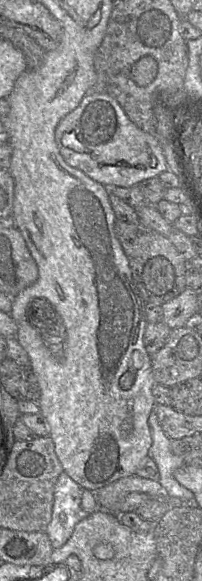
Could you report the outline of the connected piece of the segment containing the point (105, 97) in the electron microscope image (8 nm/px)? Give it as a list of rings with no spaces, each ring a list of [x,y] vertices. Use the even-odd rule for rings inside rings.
[[[107,91],[89,92],[57,125],[55,141],[67,164],[108,187],[132,187],[168,170],[158,139],[136,126]]]

